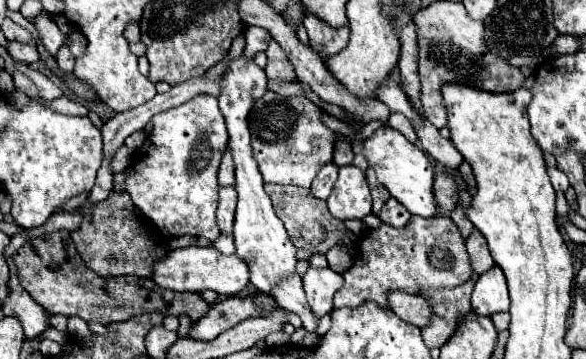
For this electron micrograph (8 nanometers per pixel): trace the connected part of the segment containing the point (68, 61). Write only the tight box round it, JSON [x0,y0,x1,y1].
[55,43,75,71]

